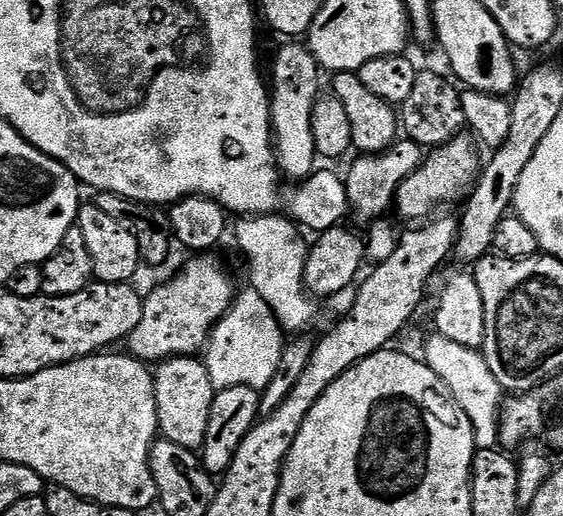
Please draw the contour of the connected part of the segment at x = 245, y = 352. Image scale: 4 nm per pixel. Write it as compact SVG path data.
M245 287L242 293L240 290L232 307L210 333L208 346L203 353L214 390L240 385L258 391L265 389L267 383L271 383L271 375L275 375L275 367L279 367L286 344L281 325L271 307L267 307L267 303L263 303L251 287Z

